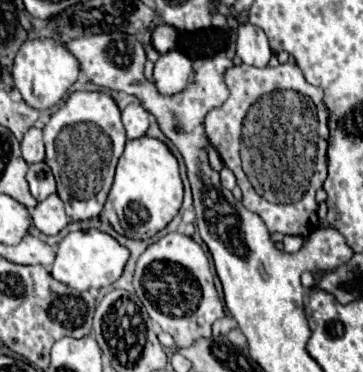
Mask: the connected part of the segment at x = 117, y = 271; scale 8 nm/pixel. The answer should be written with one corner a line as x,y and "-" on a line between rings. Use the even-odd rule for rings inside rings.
90,228
90,230
68,232
62,238
62,242
58,244
56,260
52,264
50,274
56,280
60,280
76,290
90,290
90,288
98,290
102,286
114,284
122,276
128,258
130,258
130,250
102,230

